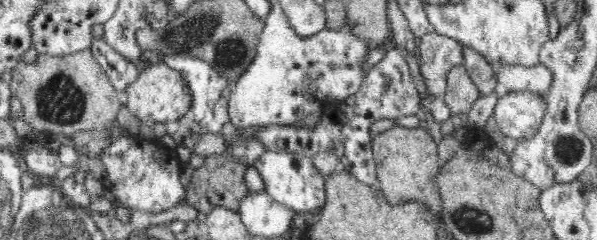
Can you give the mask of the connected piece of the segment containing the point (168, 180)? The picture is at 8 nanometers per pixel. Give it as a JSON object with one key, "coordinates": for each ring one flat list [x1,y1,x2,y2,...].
{"coordinates":[[118,138,106,148,101,159,108,172,102,180,104,186,124,205,157,213,170,209,182,200,182,162,178,162,178,158,170,152,162,152,155,141]]}

